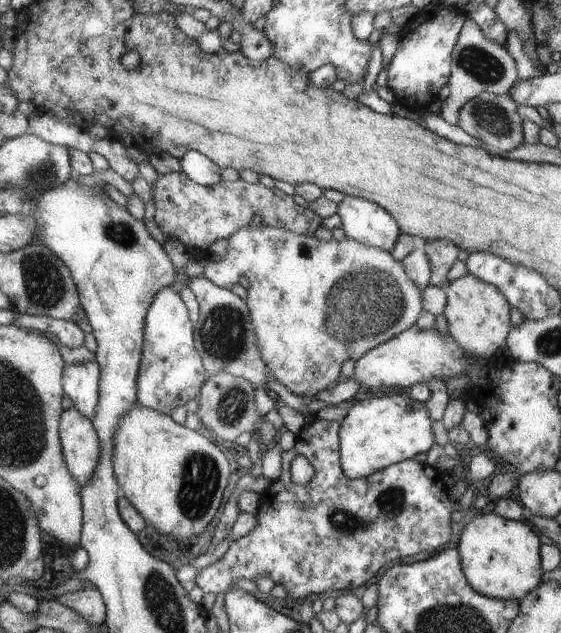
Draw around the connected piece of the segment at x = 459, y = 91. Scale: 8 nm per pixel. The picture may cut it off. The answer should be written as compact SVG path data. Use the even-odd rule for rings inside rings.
M468 19L462 27L459 42L456 43L455 53L452 54L452 75L448 83L450 94L444 100L439 116L450 125L458 126L461 123L460 109L476 98L477 95L488 92L494 95L508 94L519 81L518 64L506 46L490 41L482 29Z

